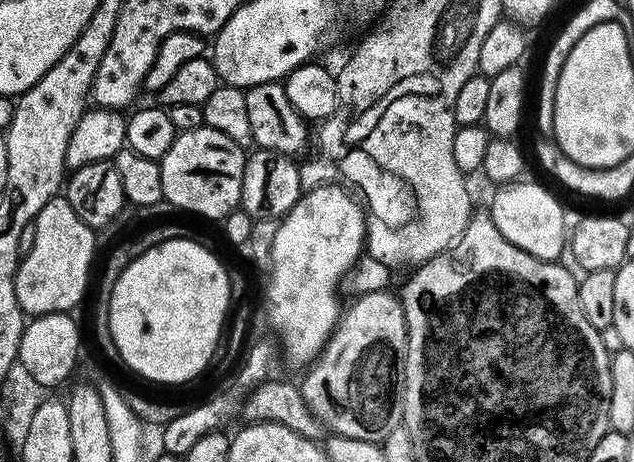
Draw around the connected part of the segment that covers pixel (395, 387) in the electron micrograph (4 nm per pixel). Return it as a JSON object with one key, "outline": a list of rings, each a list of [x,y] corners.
{"outline":[[[386,290],[372,291],[370,294],[361,295],[353,302],[355,303],[351,308],[349,305],[349,308],[343,313],[342,321],[339,322],[321,354],[318,355],[313,365],[309,367],[308,373],[310,375],[307,376],[306,383],[301,383],[300,389],[305,397],[307,408],[314,413],[314,422],[318,424],[323,422],[330,429],[329,433],[331,435],[339,434],[340,436],[348,436],[352,440],[368,440],[369,442],[381,444],[397,426],[402,425],[404,388],[406,387],[406,321],[404,320],[401,301],[395,295],[393,298],[390,292]]]}

